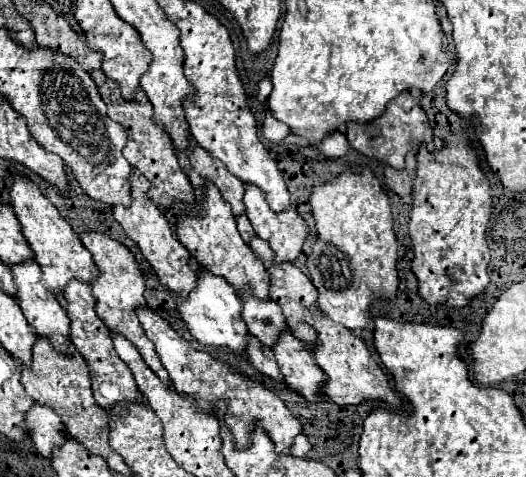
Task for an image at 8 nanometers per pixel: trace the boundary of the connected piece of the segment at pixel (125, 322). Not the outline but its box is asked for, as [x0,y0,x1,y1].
[80,232,168,384]

